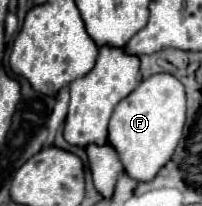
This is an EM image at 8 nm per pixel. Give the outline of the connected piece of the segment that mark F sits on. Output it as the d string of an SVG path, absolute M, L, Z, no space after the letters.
M152 74L144 78L120 104L114 108L108 142L120 154L124 170L134 180L152 180L158 170L172 158L186 122L186 92L184 84L172 74Z

